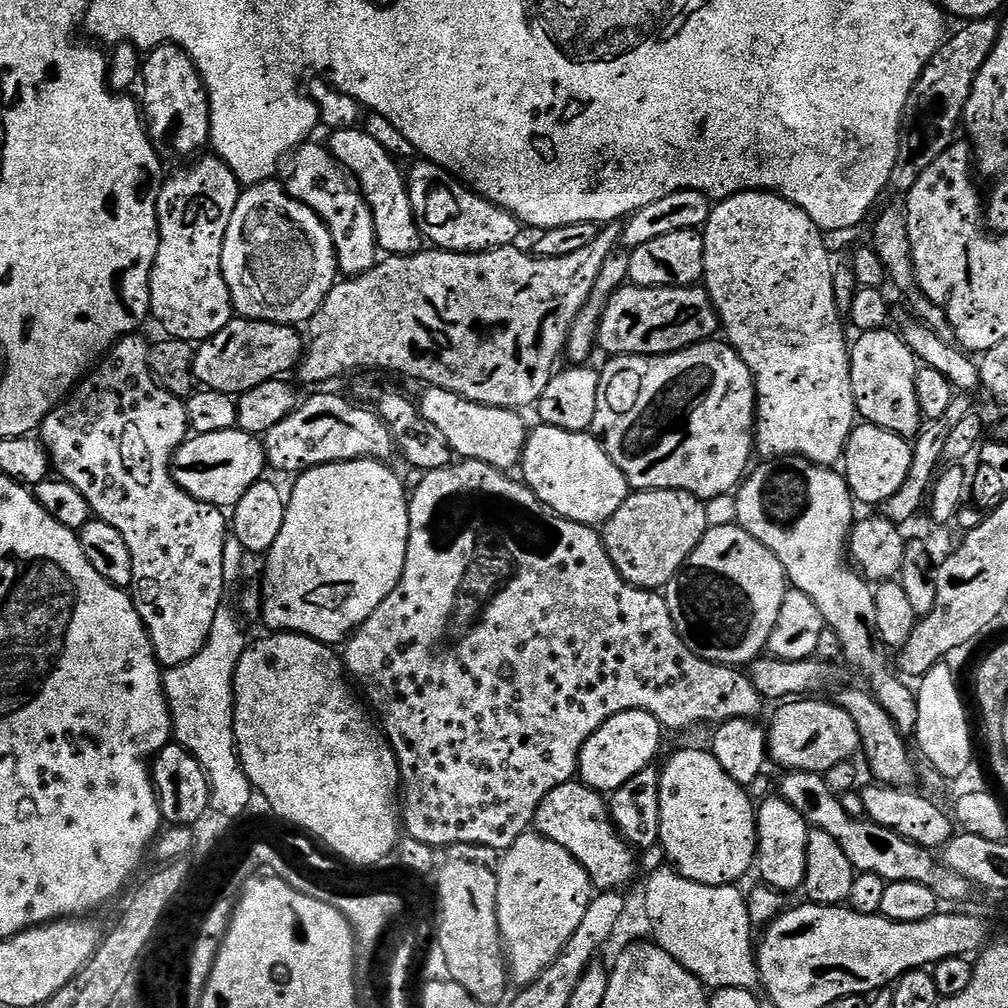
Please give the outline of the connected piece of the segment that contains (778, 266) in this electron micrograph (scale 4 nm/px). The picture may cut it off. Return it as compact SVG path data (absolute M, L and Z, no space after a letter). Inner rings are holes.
M739 192L719 201L709 214L709 220L702 227L704 238L704 274L703 287L706 289L712 304L716 307L716 315L720 317L722 332L727 343L746 362L752 371L756 383L756 427L754 429L754 448L761 452L764 458L779 458L781 456L801 456L815 464L836 466L844 459L844 447L850 438L853 428L858 423L858 413L854 402L854 386L850 382L850 340L844 337L844 324L840 321L842 309L834 298L834 282L832 273L834 263L828 257L828 248L824 245L825 233L802 211L797 204L784 200L774 192Z

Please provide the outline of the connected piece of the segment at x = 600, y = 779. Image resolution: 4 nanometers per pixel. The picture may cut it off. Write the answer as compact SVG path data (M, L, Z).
M628 708L612 716L588 739L580 751L579 779L595 792L611 794L630 782L634 774L646 770L660 752L662 725L649 712Z

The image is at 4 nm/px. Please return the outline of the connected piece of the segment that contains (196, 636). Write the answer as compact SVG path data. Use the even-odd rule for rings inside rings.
M140 334L121 336L108 349L103 359L77 383L67 399L57 404L56 409L46 417L38 429L38 436L48 453L55 475L61 480L70 482L70 486L74 486L74 490L78 490L78 494L82 494L82 498L86 498L93 513L110 526L114 526L114 530L118 530L122 534L122 538L126 538L126 546L130 546L130 558L134 562L134 574L130 585L132 601L146 626L149 638L152 639L152 649L156 652L156 659L165 669L170 669L182 662L190 662L190 658L194 658L194 654L198 654L198 650L202 650L202 646L210 634L210 626L214 626L214 614L218 614L218 610L225 603L224 537L229 533L230 524L221 509L214 507L213 504L195 500L174 482L171 470L172 456L178 450L178 446L184 443L190 435L188 406L183 399L168 392L156 379L149 360L149 347L149 341L144 341Z

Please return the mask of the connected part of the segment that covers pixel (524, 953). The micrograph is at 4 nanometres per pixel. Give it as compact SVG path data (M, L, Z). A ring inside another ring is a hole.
M525 834L514 842L503 853L500 868L495 869L498 882L498 902L496 903L496 917L500 927L500 938L504 942L504 954L508 961L510 976L517 985L527 986L536 979L552 963L554 958L570 942L570 934L578 930L582 918L586 918L586 910L590 906L594 895L592 880L586 874L584 867L573 858L558 842L550 842L539 834Z

